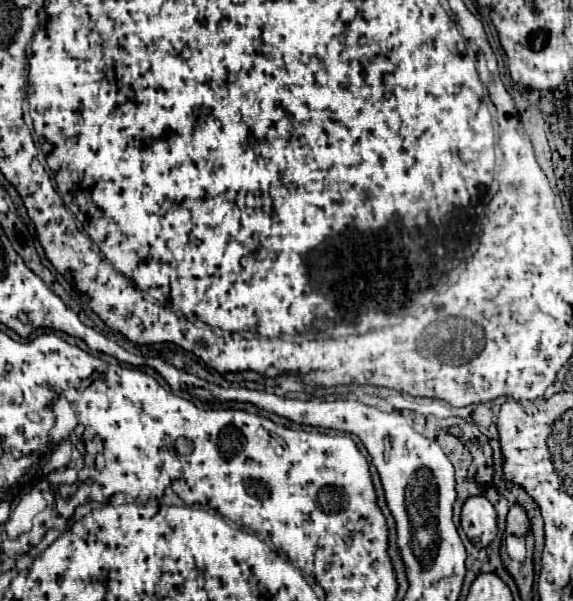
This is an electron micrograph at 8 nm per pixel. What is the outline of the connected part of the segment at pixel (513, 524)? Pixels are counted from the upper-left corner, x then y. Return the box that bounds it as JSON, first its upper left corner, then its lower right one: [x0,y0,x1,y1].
[505,504,531,540]

